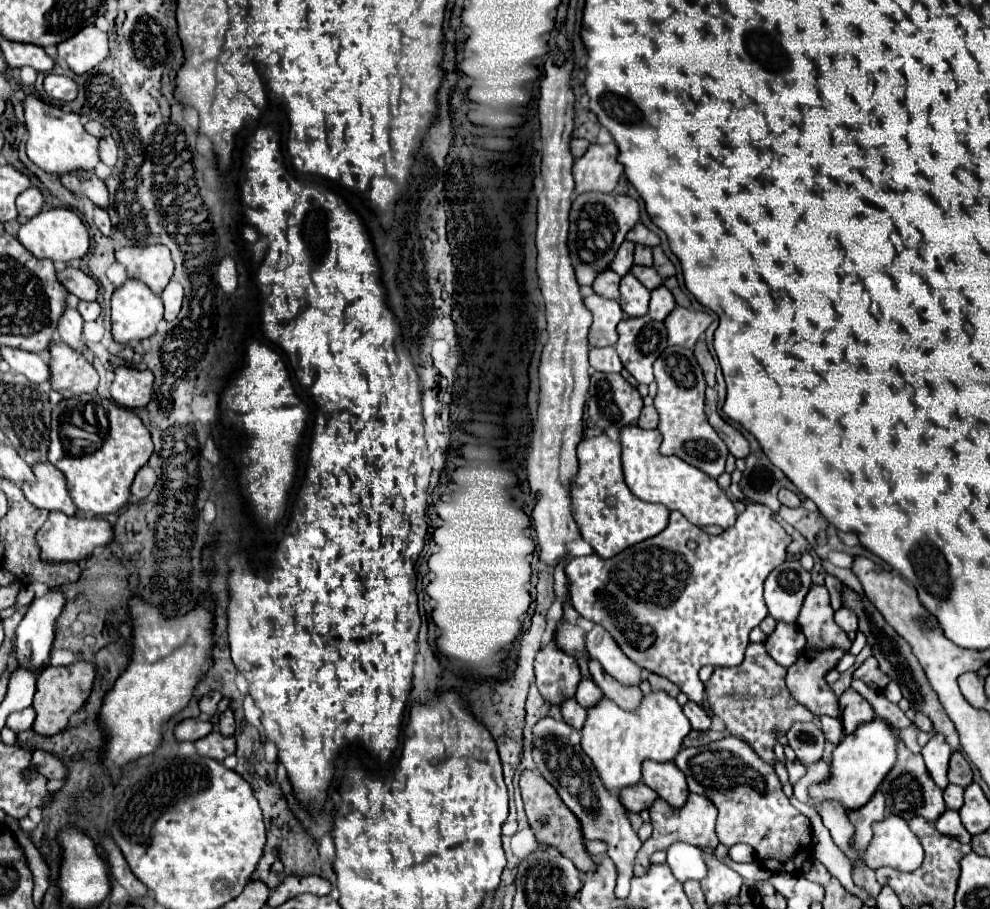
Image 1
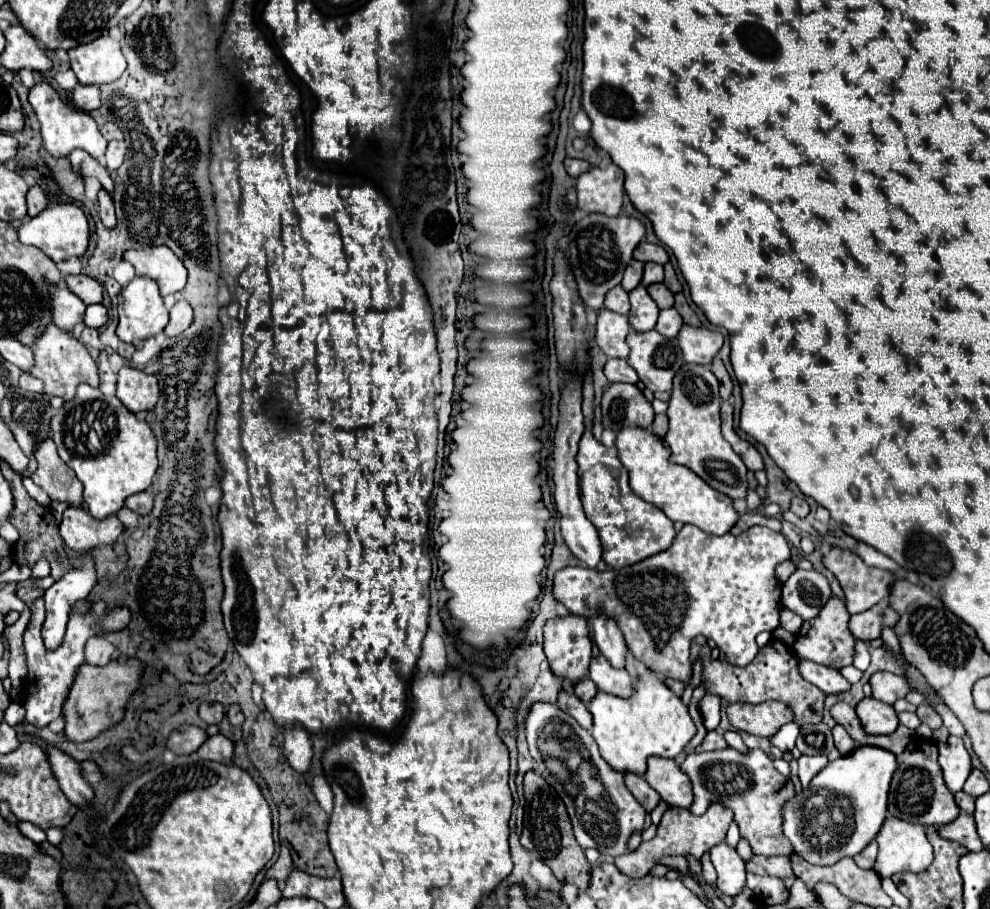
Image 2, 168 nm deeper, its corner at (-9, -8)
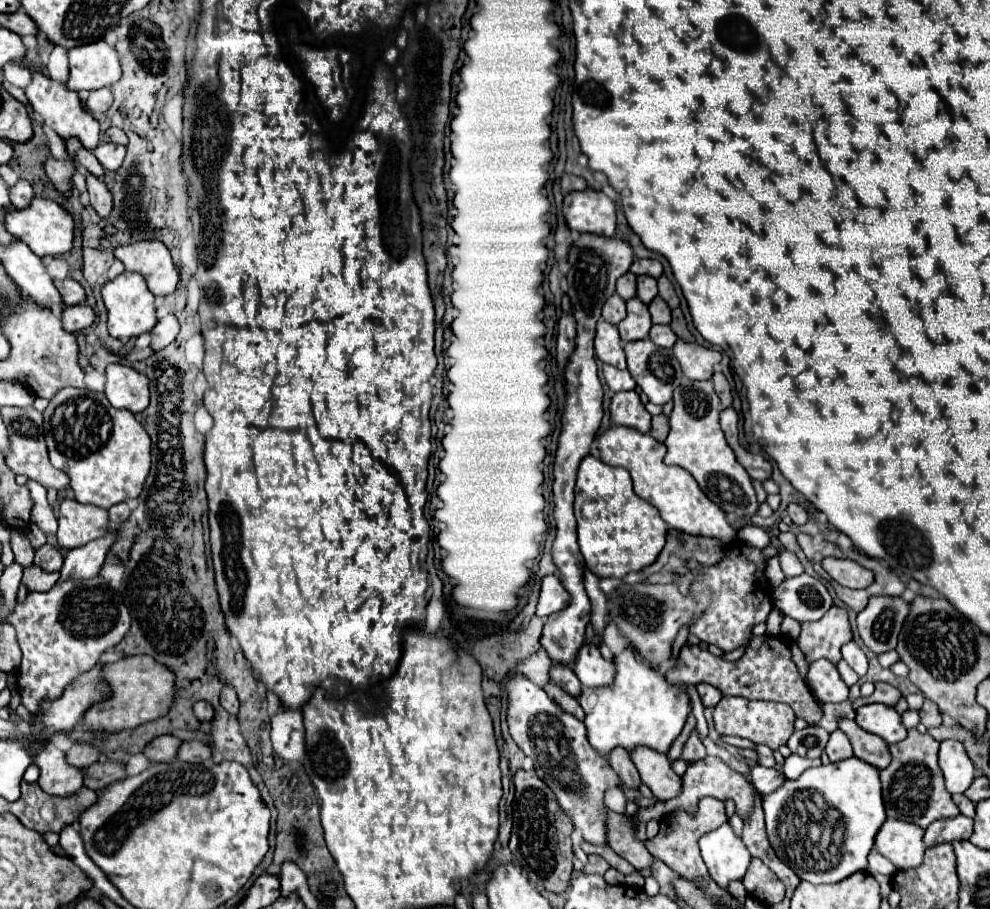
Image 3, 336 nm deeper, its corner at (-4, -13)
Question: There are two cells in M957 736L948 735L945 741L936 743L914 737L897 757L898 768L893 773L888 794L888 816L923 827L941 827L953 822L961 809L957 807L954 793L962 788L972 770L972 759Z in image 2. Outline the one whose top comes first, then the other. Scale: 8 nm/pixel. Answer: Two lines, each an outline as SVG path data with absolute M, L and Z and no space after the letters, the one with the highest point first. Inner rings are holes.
M948 735L945 741L936 743L938 764L942 770L945 786L951 793L962 791L972 770L971 756L963 744L961 737L953 735Z
M914 737L905 747L905 751L896 757L898 768L893 773L888 794L888 816L923 827L941 827L953 822L962 811L957 807L954 793L945 786L938 764L936 742Z

